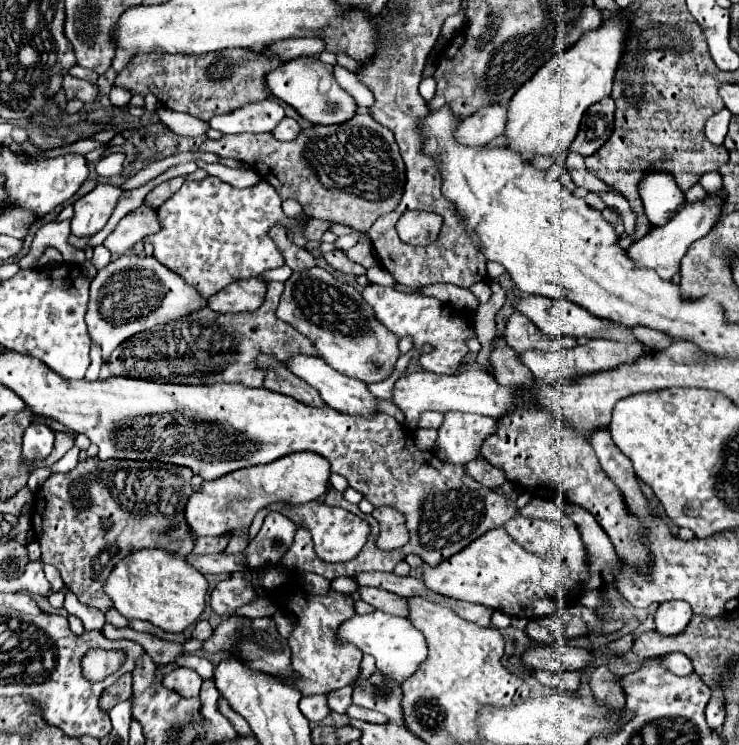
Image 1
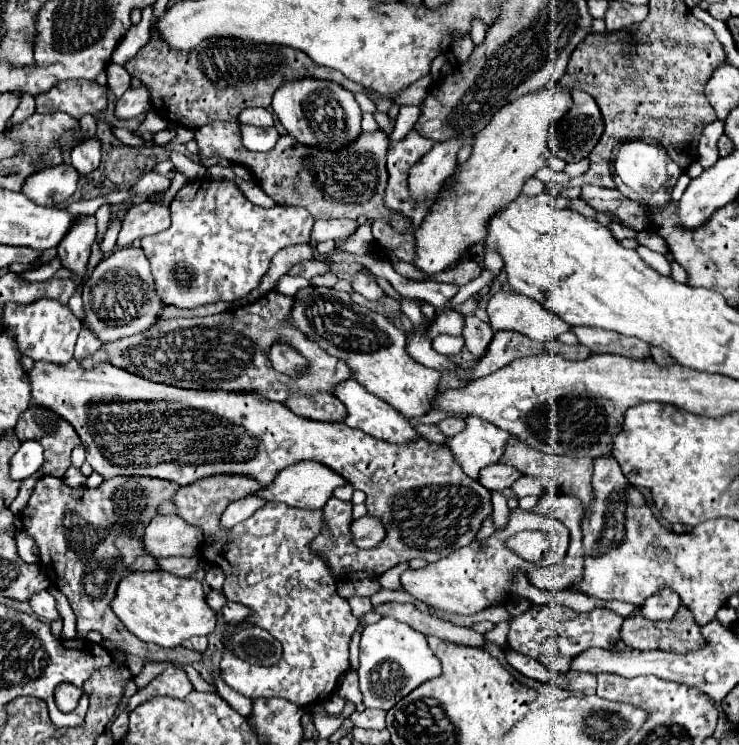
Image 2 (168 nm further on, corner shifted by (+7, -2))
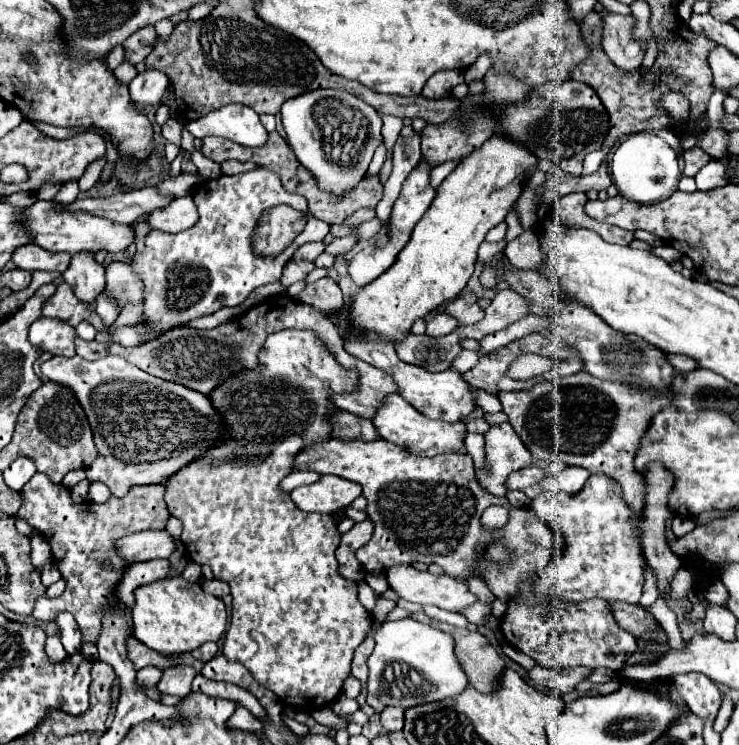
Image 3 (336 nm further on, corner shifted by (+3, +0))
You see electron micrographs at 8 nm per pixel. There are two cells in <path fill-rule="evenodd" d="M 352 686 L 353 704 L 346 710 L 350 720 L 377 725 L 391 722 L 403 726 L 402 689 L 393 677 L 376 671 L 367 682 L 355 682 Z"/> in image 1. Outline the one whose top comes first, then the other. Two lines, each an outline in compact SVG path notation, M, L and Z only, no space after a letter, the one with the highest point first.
M374 672L367 682L355 682L353 686L353 704L365 709L379 711L386 715L389 722L403 726L401 697L402 689L393 677Z
M350 704L350 707L346 710L346 715L350 717L350 720L356 719L365 723L377 725L384 725L389 722L386 715L380 713L379 711L365 709L364 707L359 707L356 704Z

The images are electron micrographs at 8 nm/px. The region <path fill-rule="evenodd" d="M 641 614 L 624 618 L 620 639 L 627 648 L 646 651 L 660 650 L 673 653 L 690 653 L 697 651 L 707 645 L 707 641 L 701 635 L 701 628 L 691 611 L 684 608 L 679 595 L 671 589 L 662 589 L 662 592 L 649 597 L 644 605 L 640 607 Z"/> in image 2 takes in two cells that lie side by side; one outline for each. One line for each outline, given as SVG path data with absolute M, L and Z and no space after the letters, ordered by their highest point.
M666 588L655 596L649 597L640 610L644 619L656 623L666 623L674 620L681 605L679 595Z
M682 604L674 620L667 621L666 623L648 621L642 617L642 614L624 618L620 631L620 639L625 643L627 648L633 650L660 650L682 654L697 651L707 645L707 641L703 639L704 637L701 634L701 628L697 621L695 621L695 618L692 617L691 611L684 608Z

